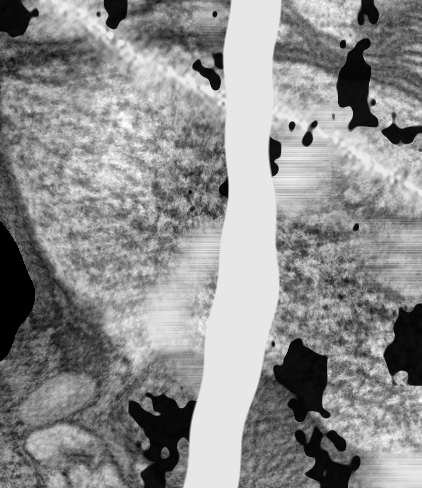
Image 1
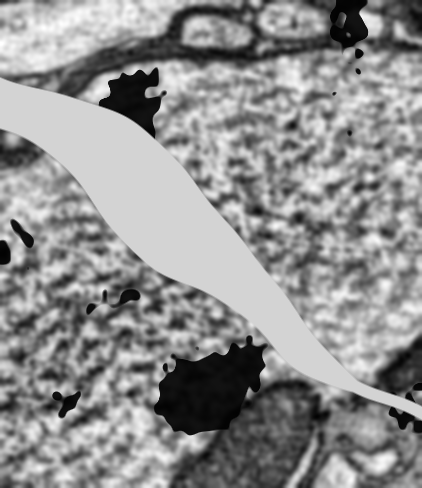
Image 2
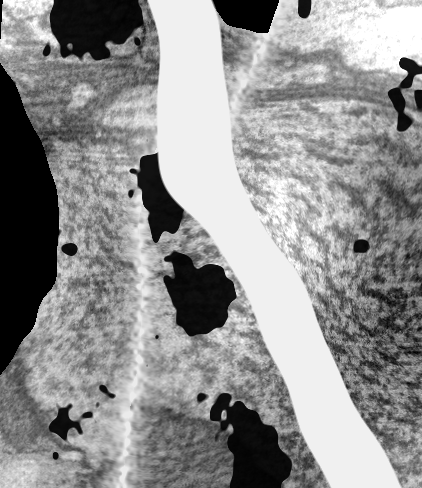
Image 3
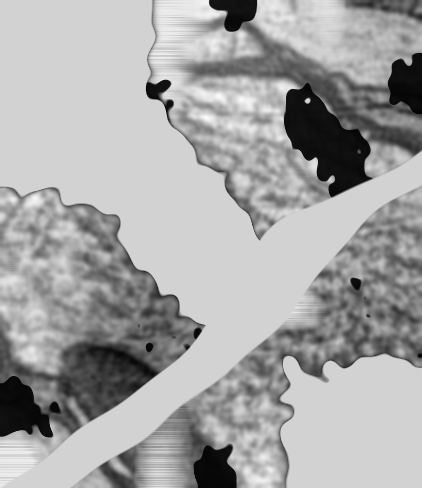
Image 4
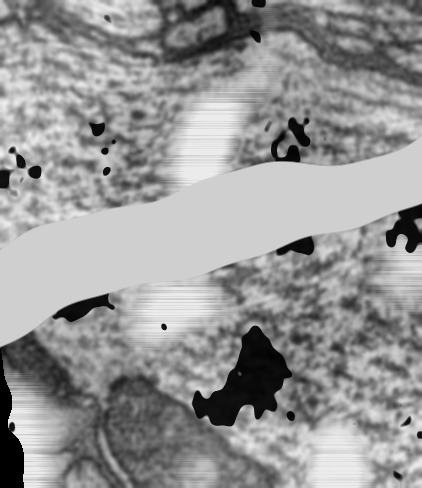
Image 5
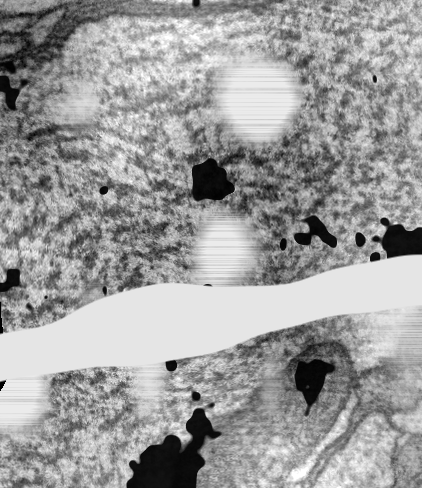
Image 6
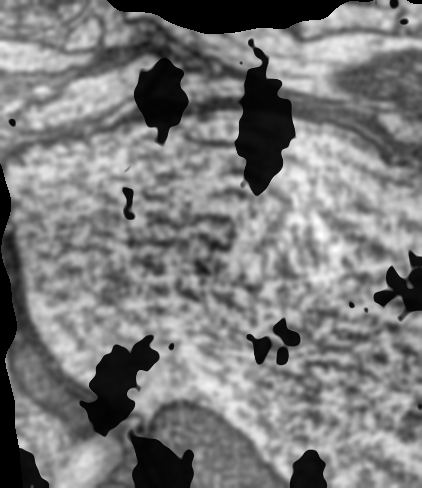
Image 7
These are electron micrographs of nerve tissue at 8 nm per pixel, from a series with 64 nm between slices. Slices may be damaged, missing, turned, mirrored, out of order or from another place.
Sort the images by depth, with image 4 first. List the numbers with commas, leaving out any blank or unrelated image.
4, 6, 2, 5, 3, 7, 1

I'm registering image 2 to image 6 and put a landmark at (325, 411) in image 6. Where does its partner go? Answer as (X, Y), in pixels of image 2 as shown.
(288, 454)

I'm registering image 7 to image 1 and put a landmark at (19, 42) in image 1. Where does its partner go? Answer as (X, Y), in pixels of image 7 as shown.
(25, 134)

